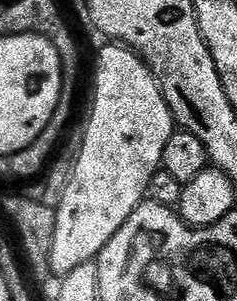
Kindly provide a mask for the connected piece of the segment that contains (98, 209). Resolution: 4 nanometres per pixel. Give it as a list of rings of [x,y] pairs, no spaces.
[[[122,44],[107,45],[111,46],[105,47],[95,62],[95,103],[87,118],[87,130],[82,131],[83,147],[63,199],[57,203],[51,249],[51,274],[55,276],[68,274],[73,268],[98,259],[105,244],[117,236],[121,224],[125,224],[147,198],[149,180],[161,169],[165,144],[177,130],[177,123],[163,98],[163,89],[142,58]]]

